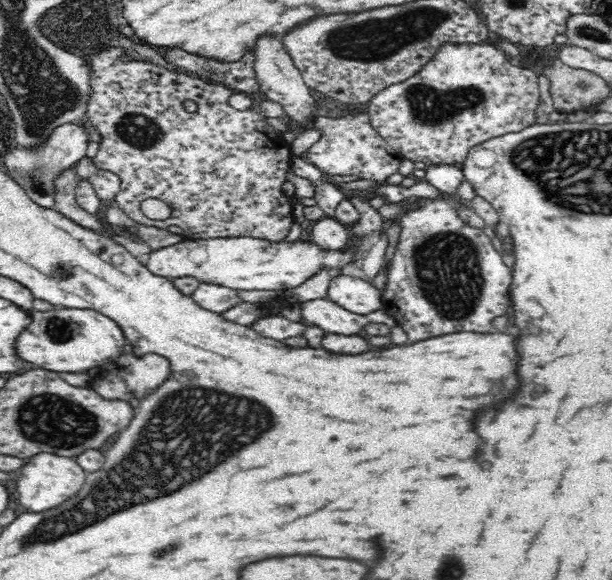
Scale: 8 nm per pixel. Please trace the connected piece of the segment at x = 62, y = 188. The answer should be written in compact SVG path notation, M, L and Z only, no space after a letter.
M74 168L61 171L53 179L53 186L55 186L53 200L55 200L55 203L51 208L72 219L73 222L78 223L81 227L86 227L90 230L103 229L103 223L94 214L79 207L79 204L75 201L75 187L77 187L78 179L79 177L76 175Z

